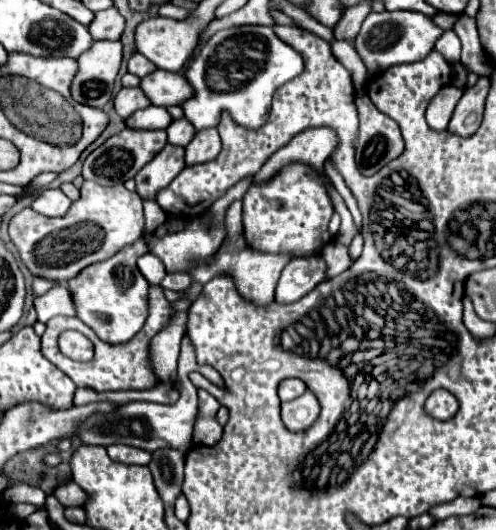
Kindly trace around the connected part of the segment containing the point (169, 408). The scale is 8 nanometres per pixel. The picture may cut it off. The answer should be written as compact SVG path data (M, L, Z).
M187 336L181 342L180 355L177 367L177 386L184 386L181 397L175 405L161 405L161 403L149 403L149 401L131 401L125 405L117 405L111 413L93 413L89 415L75 433L75 437L81 443L89 445L101 445L109 447L115 443L133 445L143 451L155 451L163 447L177 447L183 453L189 449L189 441L193 435L193 423L197 417L197 389L191 383L188 375L192 370L201 370L201 373L215 383L215 369L211 365L200 366L196 362L194 347Z

